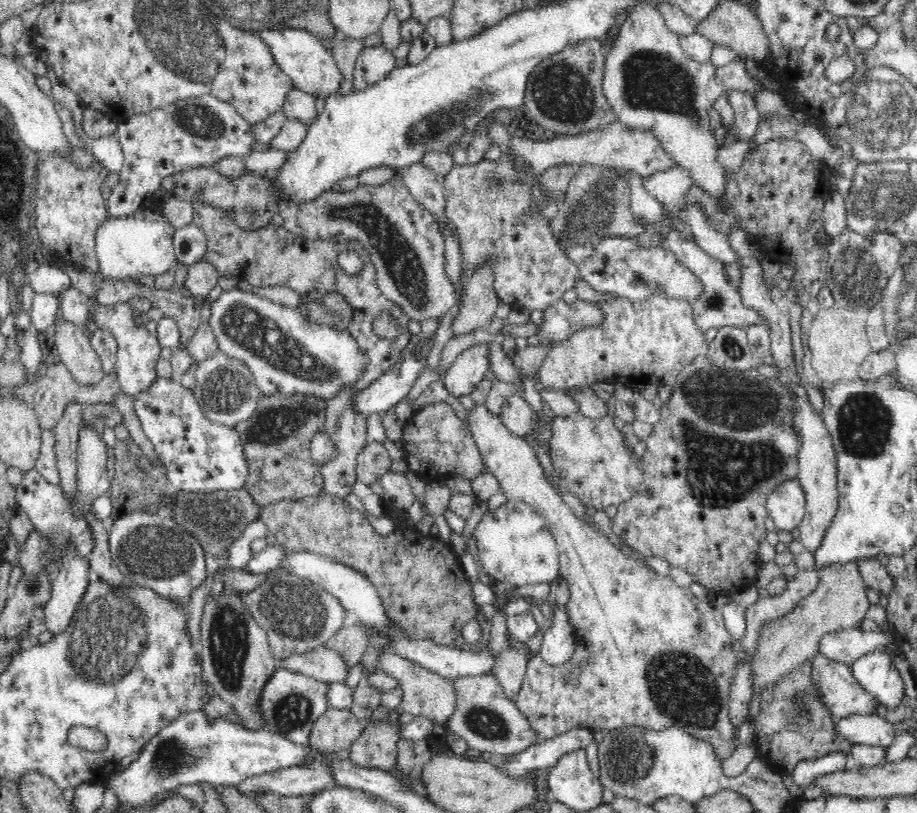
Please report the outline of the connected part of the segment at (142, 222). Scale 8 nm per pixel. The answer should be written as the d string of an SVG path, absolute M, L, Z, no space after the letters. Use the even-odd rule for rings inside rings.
M160 206L146 212L140 207L132 216L108 218L96 232L98 272L115 281L142 275L157 277L175 268L178 262L172 237L174 229L162 218Z

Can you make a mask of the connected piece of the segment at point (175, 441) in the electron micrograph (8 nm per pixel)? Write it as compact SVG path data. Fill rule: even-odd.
M156 378L155 384L134 402L134 409L144 433L154 445L161 463L166 467L166 476L172 491L214 492L218 490L236 490L245 486L249 476L249 463L245 456L243 440L234 427L214 424L202 413L195 398L195 392L185 388L171 378Z

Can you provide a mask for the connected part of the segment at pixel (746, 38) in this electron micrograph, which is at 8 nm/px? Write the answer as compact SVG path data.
M722 2L712 14L708 14L706 20L698 22L696 32L710 40L713 45L730 47L736 54L746 58L753 57L762 60L768 56L768 41L766 41L764 33L761 32L757 18L753 16L753 10L747 4Z

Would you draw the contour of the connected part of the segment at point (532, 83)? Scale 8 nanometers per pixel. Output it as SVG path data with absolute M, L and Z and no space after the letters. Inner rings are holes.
M586 38L566 44L558 54L542 59L530 71L523 102L526 102L528 112L532 112L540 126L552 130L551 136L587 133L616 120L616 113L602 88L606 51L601 40Z

